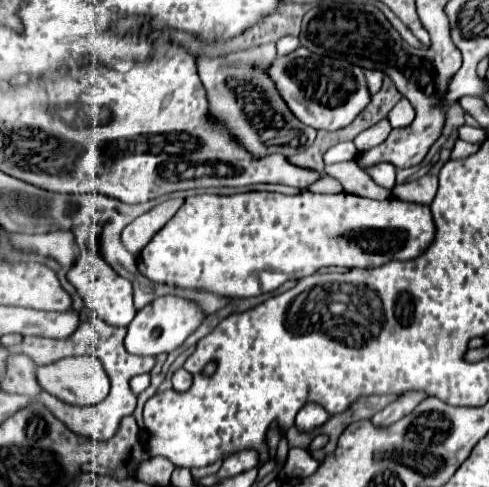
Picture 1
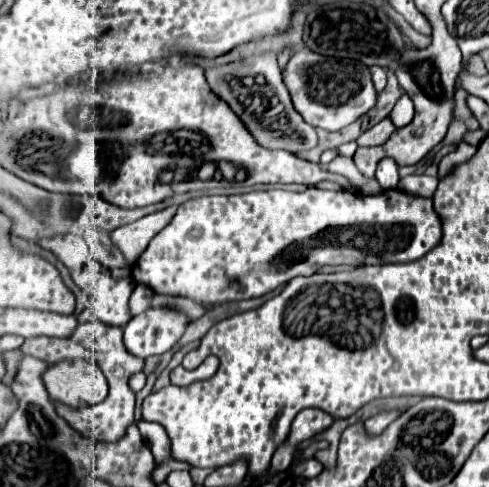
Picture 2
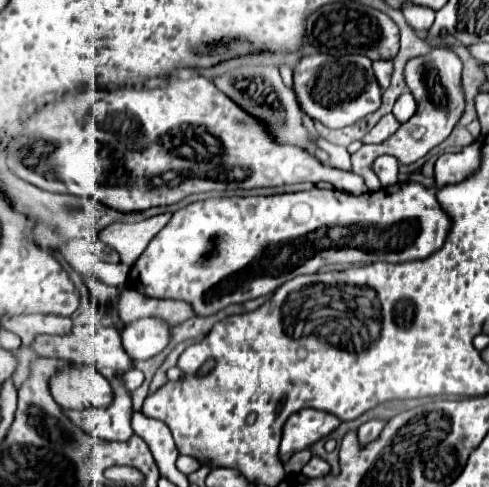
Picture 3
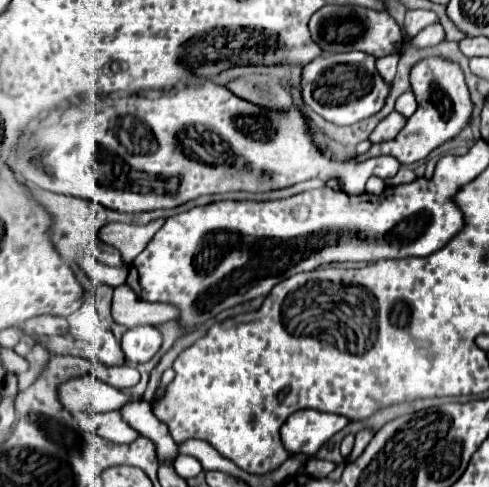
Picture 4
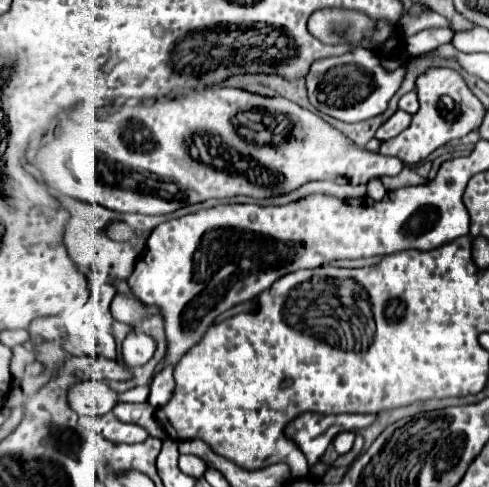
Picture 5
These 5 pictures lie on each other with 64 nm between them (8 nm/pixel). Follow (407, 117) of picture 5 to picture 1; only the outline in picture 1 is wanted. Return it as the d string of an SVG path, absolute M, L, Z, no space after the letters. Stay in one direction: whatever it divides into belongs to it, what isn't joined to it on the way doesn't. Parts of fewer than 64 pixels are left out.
M380 120L376 126L372 126L372 128L364 130L364 132L360 132L360 134L354 138L354 144L356 144L358 152L370 150L370 148L382 144L382 142L388 138L390 130L392 130L390 122L388 122L388 120Z

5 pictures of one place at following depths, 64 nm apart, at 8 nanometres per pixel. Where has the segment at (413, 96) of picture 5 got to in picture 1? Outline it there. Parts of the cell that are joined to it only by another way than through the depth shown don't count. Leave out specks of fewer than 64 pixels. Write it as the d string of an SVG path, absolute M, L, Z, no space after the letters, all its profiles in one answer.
M402 98L394 108L392 108L392 112L388 114L388 120L390 120L390 124L394 126L394 128L404 128L404 126L408 126L412 120L414 120L414 108L412 104L406 100L406 98Z

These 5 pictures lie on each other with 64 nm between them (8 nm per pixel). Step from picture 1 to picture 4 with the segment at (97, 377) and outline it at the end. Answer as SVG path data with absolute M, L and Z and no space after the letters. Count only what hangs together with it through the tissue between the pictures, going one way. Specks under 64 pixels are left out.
M80 376L68 380L58 388L58 394L62 406L72 414L108 412L108 410L118 410L132 400L142 400L142 396L128 396L118 388L98 380L96 376Z

